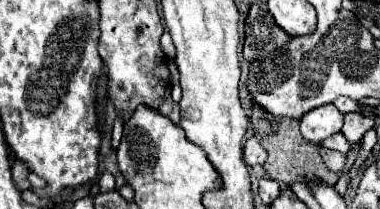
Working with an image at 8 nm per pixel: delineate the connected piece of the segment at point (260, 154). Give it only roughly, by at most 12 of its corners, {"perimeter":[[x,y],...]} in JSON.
{"perimeter":[[255,137],[245,141],[243,159],[249,167],[263,165],[267,151]]}

